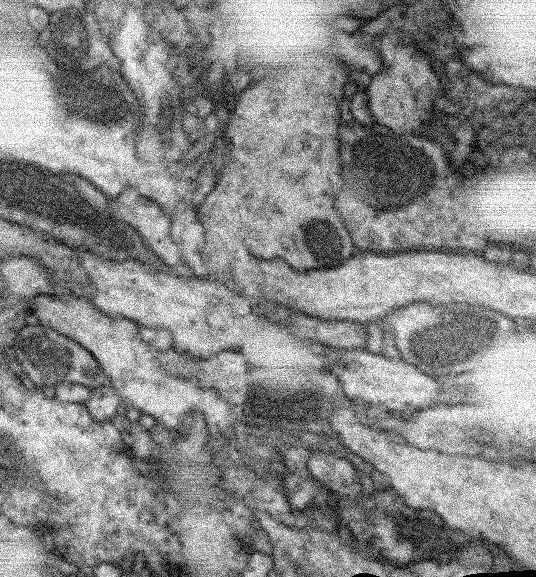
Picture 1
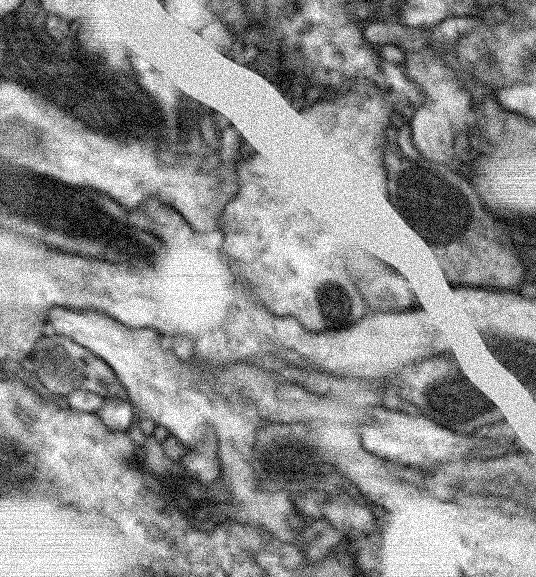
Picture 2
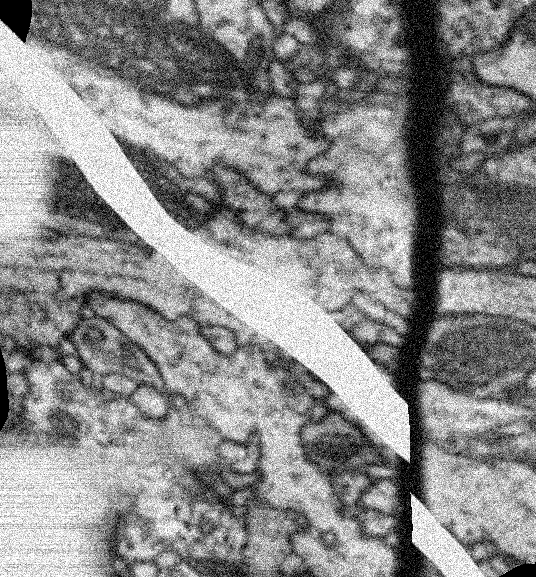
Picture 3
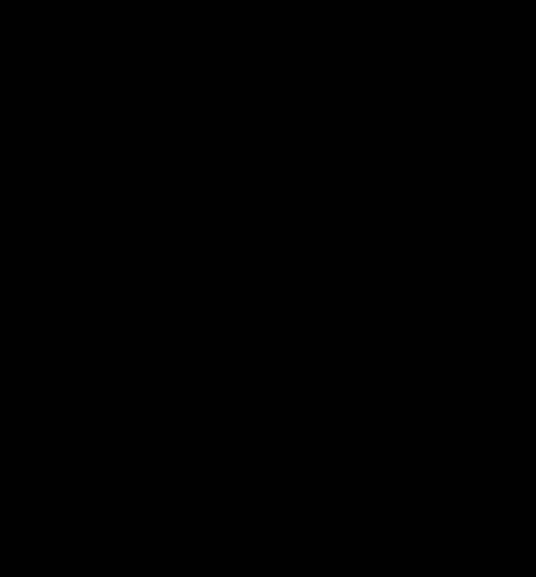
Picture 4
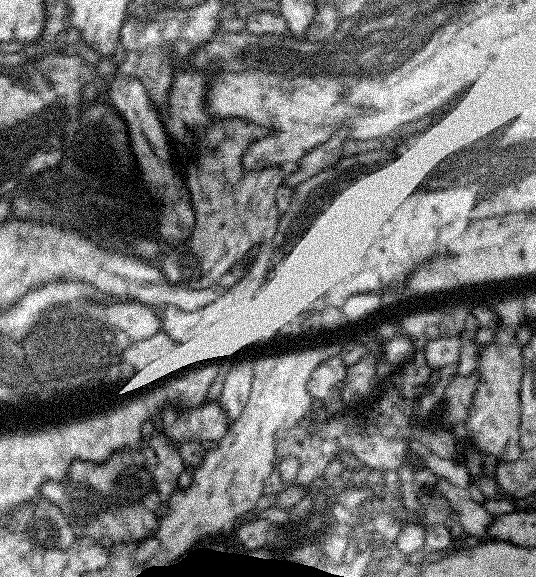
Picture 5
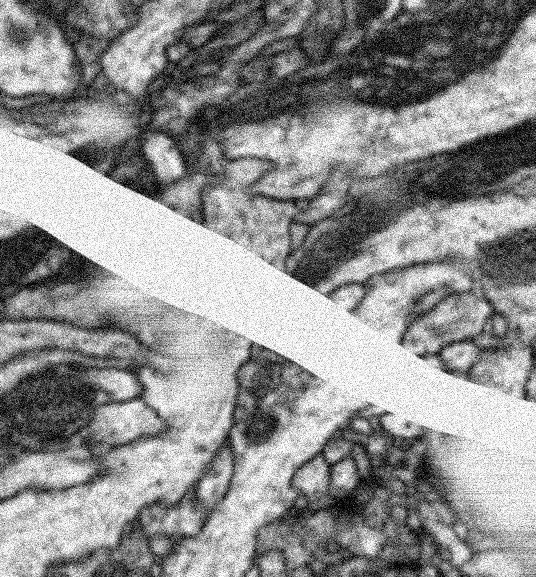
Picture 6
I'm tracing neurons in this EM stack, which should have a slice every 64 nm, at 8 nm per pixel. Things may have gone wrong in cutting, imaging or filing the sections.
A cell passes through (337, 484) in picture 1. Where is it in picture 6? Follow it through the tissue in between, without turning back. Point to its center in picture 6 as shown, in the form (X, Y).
(186, 517)

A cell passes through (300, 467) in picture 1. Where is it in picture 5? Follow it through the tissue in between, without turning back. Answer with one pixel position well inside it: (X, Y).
(234, 396)

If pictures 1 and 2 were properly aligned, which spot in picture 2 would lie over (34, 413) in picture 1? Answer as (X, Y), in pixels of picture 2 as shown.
(49, 422)

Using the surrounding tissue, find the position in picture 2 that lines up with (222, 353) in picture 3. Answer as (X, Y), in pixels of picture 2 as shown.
(185, 358)

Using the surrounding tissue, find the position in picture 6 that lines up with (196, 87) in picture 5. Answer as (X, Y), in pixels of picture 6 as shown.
(221, 140)

